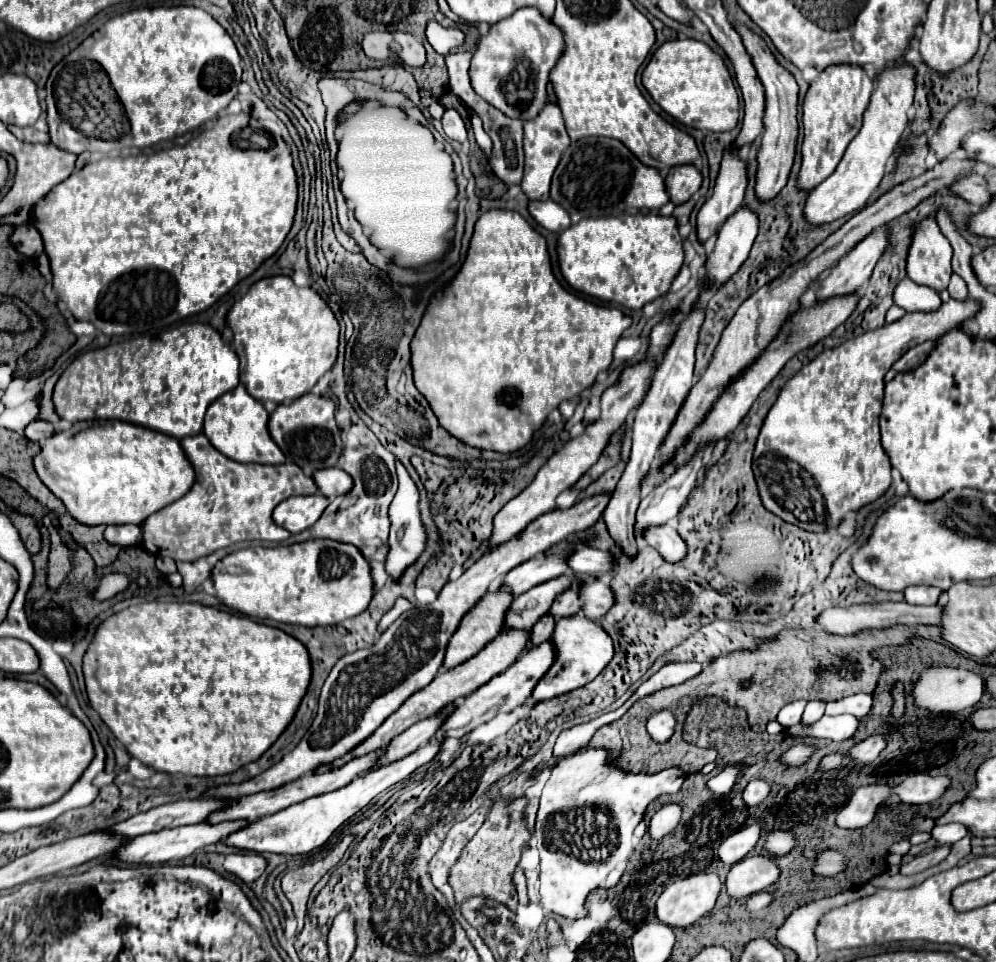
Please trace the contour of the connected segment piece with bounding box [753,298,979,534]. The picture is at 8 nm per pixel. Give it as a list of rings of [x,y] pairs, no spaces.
[[[969,298],[967,302],[949,300],[931,314],[905,314],[893,324],[885,324],[873,332],[865,332],[853,340],[843,342],[837,348],[823,350],[815,360],[811,360],[791,380],[787,380],[787,384],[779,392],[777,402],[769,410],[755,444],[753,474],[759,486],[763,506],[789,524],[795,524],[807,532],[823,534],[829,530],[837,530],[847,512],[859,510],[883,496],[892,482],[892,466],[879,440],[879,416],[885,384],[883,378],[909,348],[925,340],[941,338],[957,324],[973,316],[977,308],[977,300]]]

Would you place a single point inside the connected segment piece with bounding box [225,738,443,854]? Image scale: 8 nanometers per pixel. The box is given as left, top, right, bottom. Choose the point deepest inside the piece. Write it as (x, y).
(297, 830)

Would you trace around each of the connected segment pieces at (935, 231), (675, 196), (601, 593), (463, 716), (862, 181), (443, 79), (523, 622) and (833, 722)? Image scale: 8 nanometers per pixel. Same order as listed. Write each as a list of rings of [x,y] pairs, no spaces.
[[[927,218],[917,224],[909,256],[907,256],[907,276],[915,284],[923,284],[941,292],[947,288],[953,274],[951,268],[951,244],[941,234],[937,222]]]
[[[681,164],[671,168],[665,178],[667,192],[673,204],[687,202],[701,186],[701,172],[693,164]]]
[[[593,580],[591,584],[585,584],[581,588],[583,598],[583,610],[591,620],[603,618],[611,604],[615,604],[615,592],[611,592],[611,586],[603,580]]]
[[[551,640],[531,646],[527,652],[523,652],[523,656],[519,656],[519,660],[511,668],[507,668],[507,672],[501,672],[499,676],[495,676],[493,680],[483,684],[483,688],[477,688],[471,696],[463,698],[463,702],[447,716],[447,720],[439,728],[437,736],[445,738],[445,740],[461,738],[463,734],[467,734],[467,732],[475,730],[477,726],[495,718],[499,712],[515,710],[531,696],[531,688],[535,688],[535,684],[547,674],[547,668],[551,668],[551,660],[555,660],[555,646],[551,644]]]
[[[903,58],[885,66],[885,70],[877,76],[877,88],[871,96],[867,112],[863,114],[863,126],[859,134],[849,142],[835,172],[809,192],[805,204],[805,216],[811,224],[833,222],[865,206],[871,192],[879,186],[885,174],[885,162],[893,154],[907,126],[907,110],[913,104],[913,96],[915,96],[915,66],[905,62]]]
[[[427,46],[427,62],[415,78],[421,90],[421,104],[427,108],[431,102],[439,102],[443,94],[449,92],[449,76],[445,66],[445,56],[439,56],[431,46]]]
[[[569,570],[563,576],[543,582],[531,588],[531,592],[517,596],[505,614],[505,626],[517,628],[517,630],[531,630],[537,618],[543,616],[551,608],[555,596],[563,592],[571,582],[575,582],[575,578],[581,578],[581,576]]]
[[[839,714],[839,716],[823,716],[821,720],[813,722],[813,724],[805,724],[799,722],[791,728],[787,728],[787,732],[791,736],[815,736],[815,738],[827,738],[827,740],[847,740],[853,736],[853,732],[857,730],[857,718],[853,714]]]

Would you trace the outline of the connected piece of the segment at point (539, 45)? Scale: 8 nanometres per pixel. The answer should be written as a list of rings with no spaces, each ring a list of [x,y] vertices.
[[[521,8],[513,16],[491,26],[489,34],[479,40],[471,60],[471,68],[469,68],[471,86],[485,102],[501,110],[505,116],[519,118],[523,122],[533,120],[543,110],[543,104],[547,104],[545,86],[549,80],[549,70],[555,66],[561,52],[563,52],[563,38],[561,38],[561,32],[553,26],[553,22],[545,20],[535,8]]]

